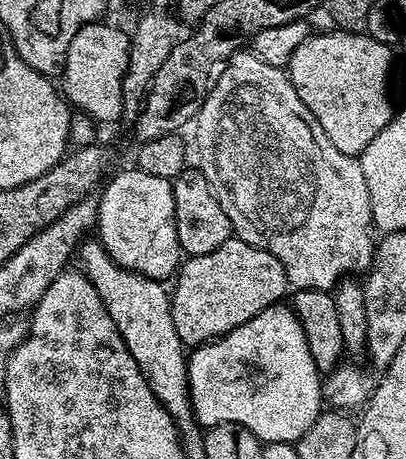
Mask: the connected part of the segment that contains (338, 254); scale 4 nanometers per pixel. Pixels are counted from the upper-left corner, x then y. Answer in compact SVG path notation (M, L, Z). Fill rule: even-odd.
M253 52L232 54L227 60L225 72L221 72L217 84L209 92L203 105L199 107L199 112L193 119L194 126L195 146L199 149L198 169L203 171L205 180L209 180L209 184L217 196L217 204L221 204L221 208L225 208L225 216L229 216L229 224L234 237L277 256L277 260L281 260L281 268L285 268L288 283L295 290L326 290L331 292L344 278L371 269L376 239L371 238L373 223L371 221L369 190L365 188L365 172L361 168L358 157L345 152L337 152L337 148L333 148L333 144L329 144L329 136L325 136L325 128L321 128L321 124L317 124L317 116L313 116L313 112L309 112L309 108L305 108L305 104L301 104L301 96L297 96L297 88L293 88L290 78L287 77L286 69L273 64L265 64L265 60L261 60Z

